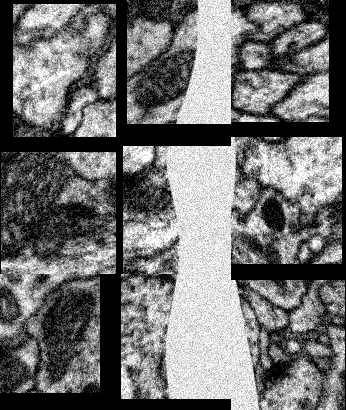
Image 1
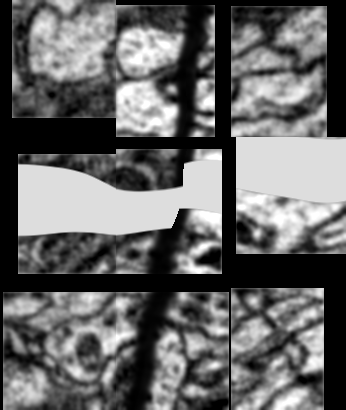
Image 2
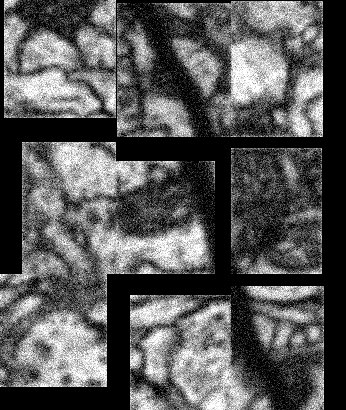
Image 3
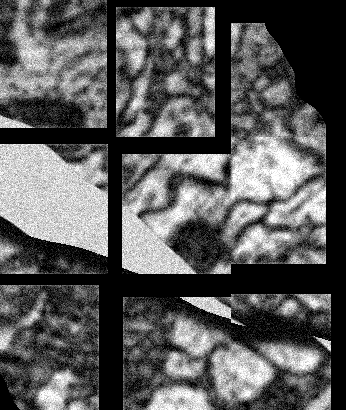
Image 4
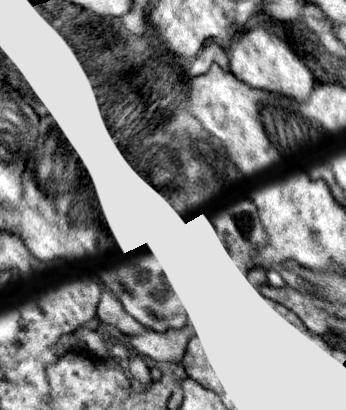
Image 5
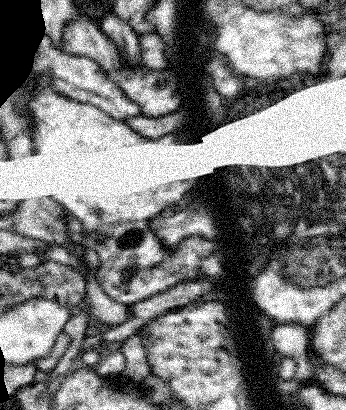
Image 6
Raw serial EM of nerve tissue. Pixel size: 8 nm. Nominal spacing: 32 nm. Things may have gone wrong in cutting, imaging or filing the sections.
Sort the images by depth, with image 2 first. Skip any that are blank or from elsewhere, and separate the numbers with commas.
2, 5, 1, 6, 4, 3

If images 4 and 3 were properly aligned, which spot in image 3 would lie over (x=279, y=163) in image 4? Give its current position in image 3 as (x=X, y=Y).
(x=70, y=165)

